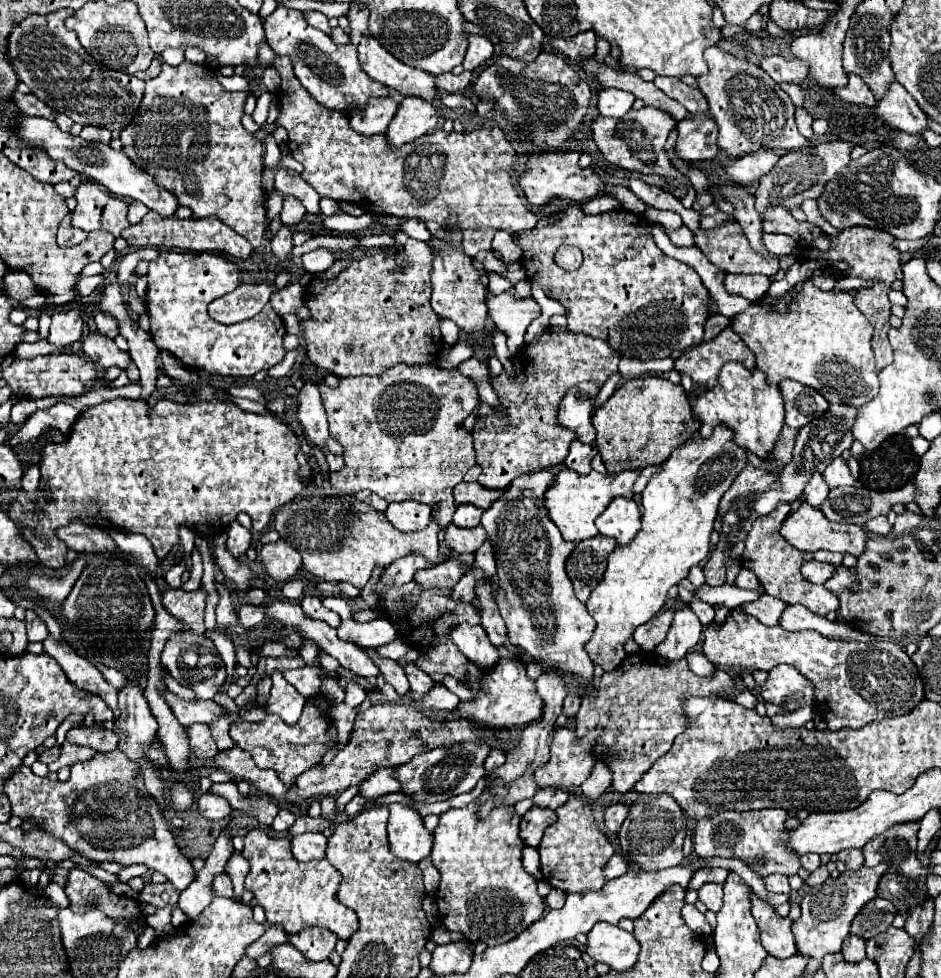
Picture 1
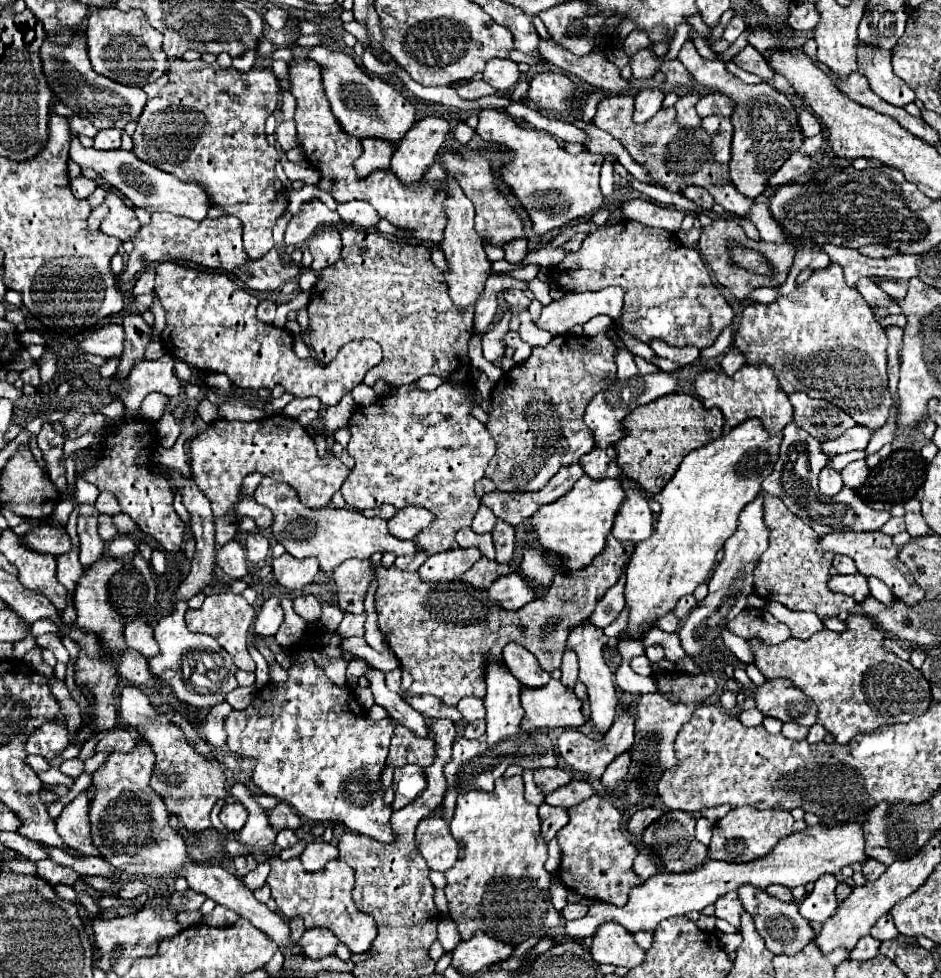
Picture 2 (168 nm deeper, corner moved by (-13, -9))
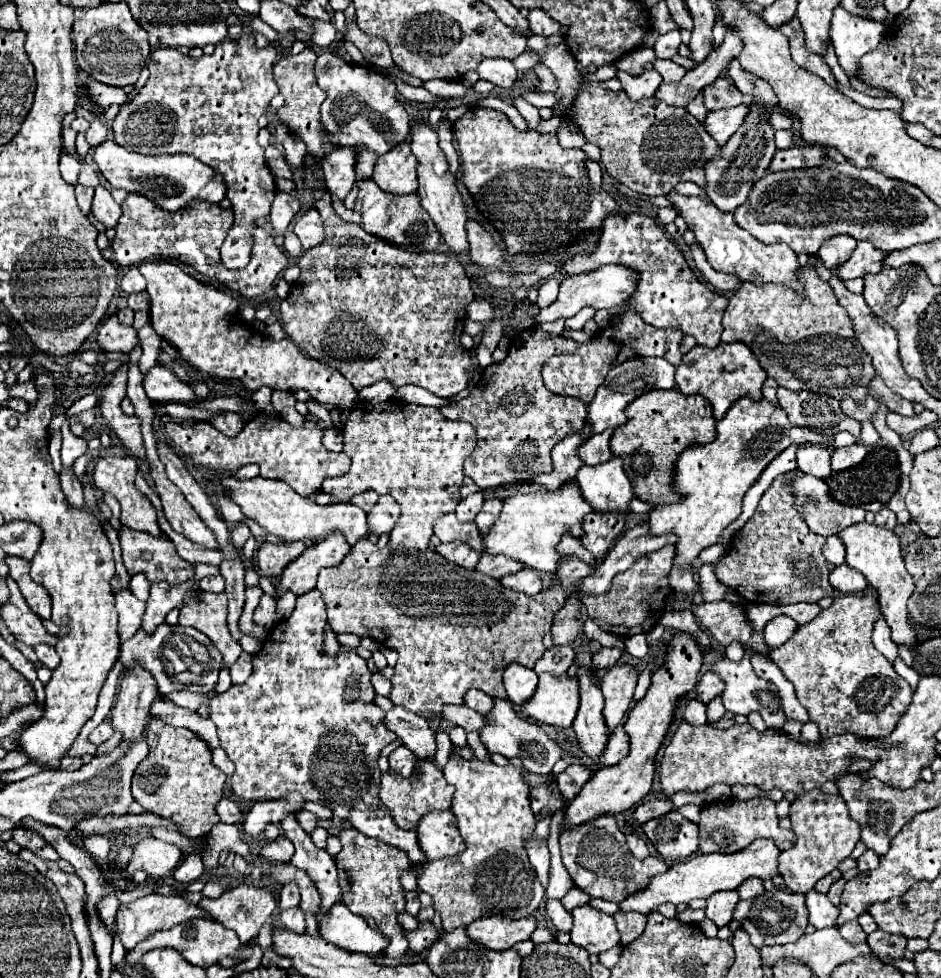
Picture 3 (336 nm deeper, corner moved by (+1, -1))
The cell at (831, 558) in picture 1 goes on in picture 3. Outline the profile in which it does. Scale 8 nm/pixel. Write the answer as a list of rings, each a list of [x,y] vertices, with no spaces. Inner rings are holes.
[[[836,535],[828,537],[826,545],[824,545],[824,557],[826,557],[826,561],[832,563],[832,565],[842,565],[844,559],[846,559],[844,555],[846,555],[846,551],[844,551],[842,541]]]

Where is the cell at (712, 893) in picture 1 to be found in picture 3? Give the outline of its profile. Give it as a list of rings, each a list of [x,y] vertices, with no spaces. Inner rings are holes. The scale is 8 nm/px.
[[[718,891],[716,895],[708,897],[706,917],[712,919],[718,927],[724,927],[732,921],[732,911],[738,901],[738,891]]]

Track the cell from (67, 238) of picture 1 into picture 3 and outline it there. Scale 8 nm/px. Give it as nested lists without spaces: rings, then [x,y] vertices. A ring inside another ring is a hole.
[[[76,185],[76,199],[78,199],[78,207],[84,215],[90,213],[90,203],[92,203],[92,197],[94,197],[94,189],[92,187],[82,187],[82,185]]]

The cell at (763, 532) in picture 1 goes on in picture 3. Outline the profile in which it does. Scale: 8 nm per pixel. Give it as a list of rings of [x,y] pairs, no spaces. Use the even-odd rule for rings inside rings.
[[[780,475],[764,491],[756,513],[734,535],[732,551],[716,567],[716,577],[730,585],[738,595],[750,603],[770,605],[794,605],[800,601],[816,603],[834,595],[834,587],[828,583],[830,569],[822,555],[826,537],[812,533],[794,509],[792,491],[788,487],[792,475]]]

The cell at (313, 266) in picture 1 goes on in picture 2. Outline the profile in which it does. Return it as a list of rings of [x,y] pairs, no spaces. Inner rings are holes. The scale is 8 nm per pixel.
[[[324,227],[322,231],[316,231],[312,235],[312,239],[308,241],[308,249],[314,257],[312,261],[312,271],[322,271],[328,265],[338,261],[340,249],[342,249],[342,241],[340,241],[340,233],[338,229],[332,227]]]

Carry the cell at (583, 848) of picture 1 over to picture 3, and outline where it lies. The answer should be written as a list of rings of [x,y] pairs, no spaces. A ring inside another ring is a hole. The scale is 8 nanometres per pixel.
[[[598,815],[596,819],[582,823],[580,827],[564,829],[560,835],[560,849],[562,863],[568,869],[574,885],[592,897],[614,903],[620,903],[624,895],[640,891],[642,887],[646,887],[652,875],[664,873],[668,869],[668,865],[658,857],[646,857],[642,861],[632,857],[626,845],[626,837],[618,829],[614,815]]]

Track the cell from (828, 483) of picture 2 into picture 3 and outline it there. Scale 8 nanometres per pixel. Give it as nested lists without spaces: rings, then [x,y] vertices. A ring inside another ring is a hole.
[[[800,447],[798,451],[798,467],[800,471],[814,475],[818,479],[828,479],[832,475],[830,469],[830,449],[822,447]]]

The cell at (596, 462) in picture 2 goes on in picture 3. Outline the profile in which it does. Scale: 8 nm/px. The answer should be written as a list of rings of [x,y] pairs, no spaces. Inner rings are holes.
[[[604,431],[600,435],[590,435],[578,449],[578,457],[586,463],[586,465],[600,465],[608,459],[612,459],[612,451],[610,451],[610,435],[612,431]]]

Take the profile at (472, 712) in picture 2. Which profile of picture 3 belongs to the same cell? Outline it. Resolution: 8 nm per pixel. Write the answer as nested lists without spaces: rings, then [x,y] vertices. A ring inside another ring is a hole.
[[[470,689],[470,691],[464,695],[464,705],[470,707],[470,709],[474,709],[474,711],[478,711],[478,713],[482,713],[482,715],[486,715],[486,713],[490,711],[490,707],[492,707],[492,699],[490,699],[490,695],[486,695],[484,691]]]

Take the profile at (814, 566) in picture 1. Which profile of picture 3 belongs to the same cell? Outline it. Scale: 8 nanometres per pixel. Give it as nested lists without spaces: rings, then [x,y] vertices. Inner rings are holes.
[[[846,563],[832,569],[830,583],[838,593],[860,593],[868,587],[868,581],[864,579],[864,575],[856,569],[848,567]]]

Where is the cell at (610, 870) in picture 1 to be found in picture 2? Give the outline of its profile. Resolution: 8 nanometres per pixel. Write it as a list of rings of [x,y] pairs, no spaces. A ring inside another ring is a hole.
[[[638,853],[636,861],[634,861],[634,873],[646,881],[646,879],[650,879],[652,875],[658,873],[658,867],[656,867],[656,863],[650,859],[648,853]]]

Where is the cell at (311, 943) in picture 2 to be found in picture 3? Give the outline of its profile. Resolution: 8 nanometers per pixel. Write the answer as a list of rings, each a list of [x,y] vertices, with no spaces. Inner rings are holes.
[[[294,907],[294,909],[288,909],[280,915],[284,927],[288,927],[292,933],[306,933],[306,921],[304,921],[304,913]]]

